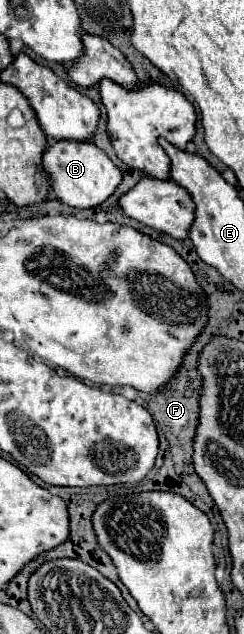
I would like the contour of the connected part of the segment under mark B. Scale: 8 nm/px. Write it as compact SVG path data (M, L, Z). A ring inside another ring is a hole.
M76 140L48 142L42 154L42 168L48 174L50 188L54 190L56 198L74 208L94 208L102 204L122 180L120 168L116 168L112 160L92 142L76 142Z

